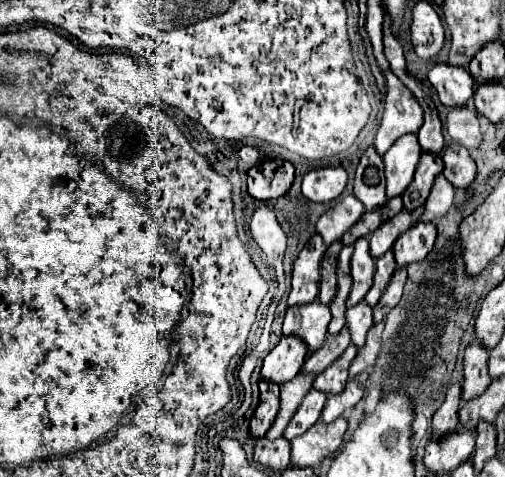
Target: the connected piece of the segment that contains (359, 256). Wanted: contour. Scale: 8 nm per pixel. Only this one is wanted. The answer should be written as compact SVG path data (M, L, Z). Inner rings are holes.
M359 238L355 242L355 252L351 256L353 288L347 300L347 308L359 304L365 298L365 294L373 284L373 274L375 274L375 260L369 254L369 238Z

